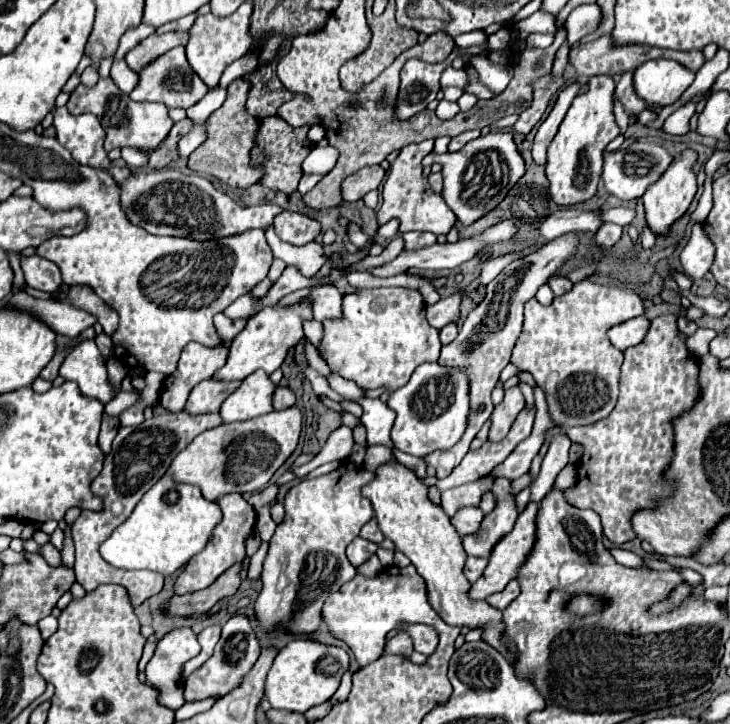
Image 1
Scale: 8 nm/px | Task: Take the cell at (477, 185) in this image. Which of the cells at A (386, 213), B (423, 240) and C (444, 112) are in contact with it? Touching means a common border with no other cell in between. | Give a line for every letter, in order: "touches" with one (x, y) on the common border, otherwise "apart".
A: touches (448, 207)
B: apart
C: apart

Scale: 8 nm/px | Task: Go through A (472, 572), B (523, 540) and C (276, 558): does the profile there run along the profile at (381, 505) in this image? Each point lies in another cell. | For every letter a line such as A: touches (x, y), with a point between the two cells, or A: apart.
A: touches (463, 571)
B: touches (471, 598)
C: touches (366, 497)

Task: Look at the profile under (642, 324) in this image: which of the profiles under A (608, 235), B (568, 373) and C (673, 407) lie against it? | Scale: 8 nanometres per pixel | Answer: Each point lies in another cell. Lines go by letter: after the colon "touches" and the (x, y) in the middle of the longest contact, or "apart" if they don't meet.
A: apart
B: touches (614, 325)
C: touches (641, 340)

